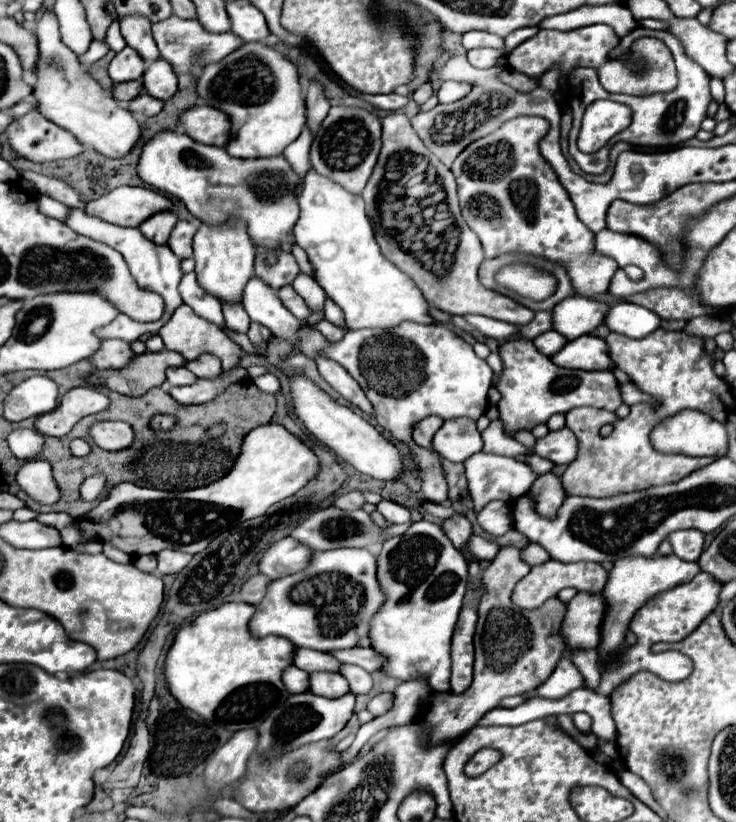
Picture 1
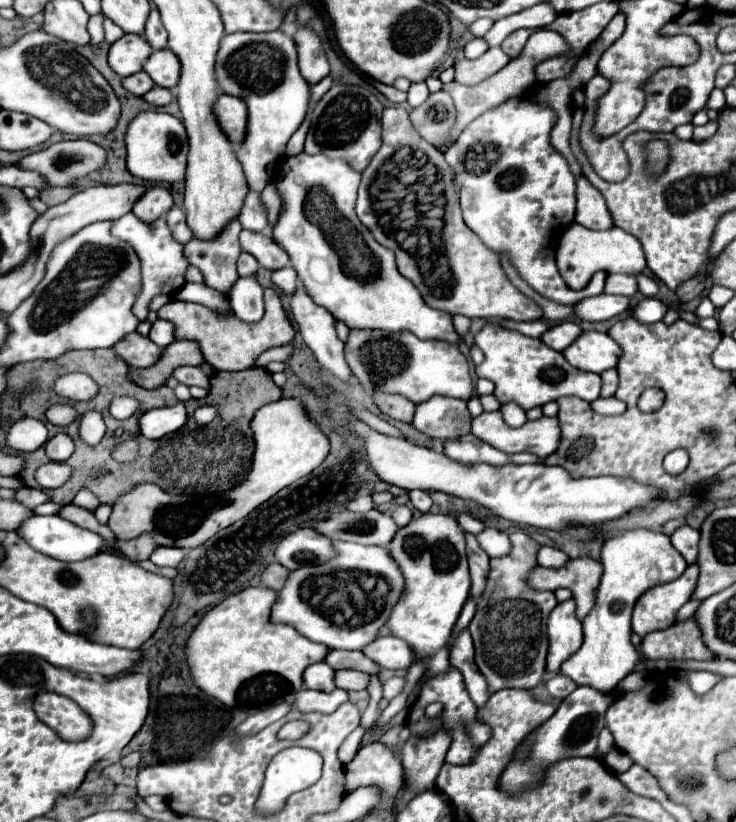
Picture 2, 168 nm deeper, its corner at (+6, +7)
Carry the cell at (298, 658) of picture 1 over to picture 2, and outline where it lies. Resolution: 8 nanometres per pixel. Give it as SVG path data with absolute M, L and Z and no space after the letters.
M331 651L325 657L325 663L329 663L333 669L357 669L369 675L379 675L381 671L381 667L363 655L363 651Z

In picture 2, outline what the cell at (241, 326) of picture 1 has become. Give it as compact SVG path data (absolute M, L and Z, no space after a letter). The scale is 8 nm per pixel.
M235 217L235 221L227 223L227 229L219 233L219 237L213 237L213 241L203 241L203 239L191 239L185 245L185 257L191 265L195 265L209 287L215 291L227 295L233 283L237 281L237 257L241 253L239 247L239 233L241 233L241 223Z

